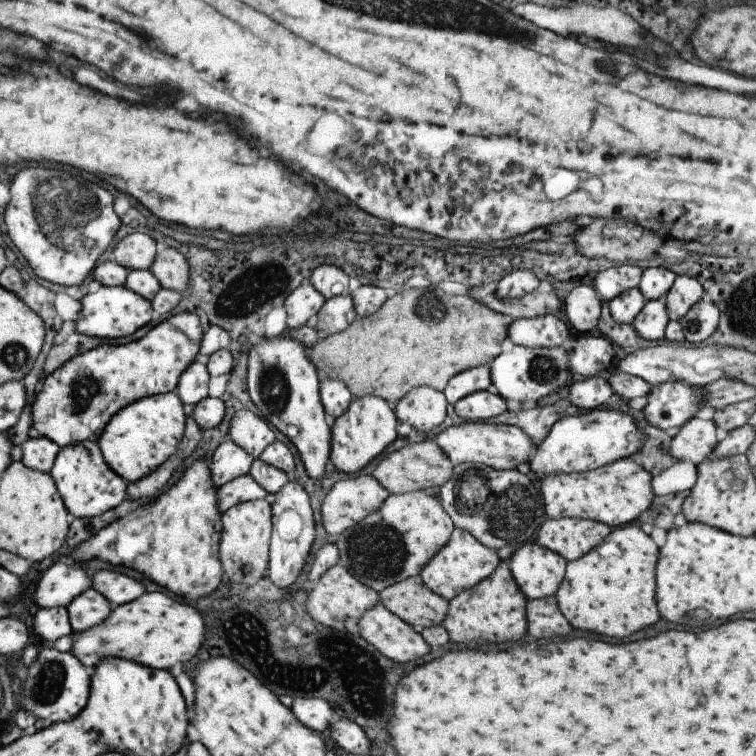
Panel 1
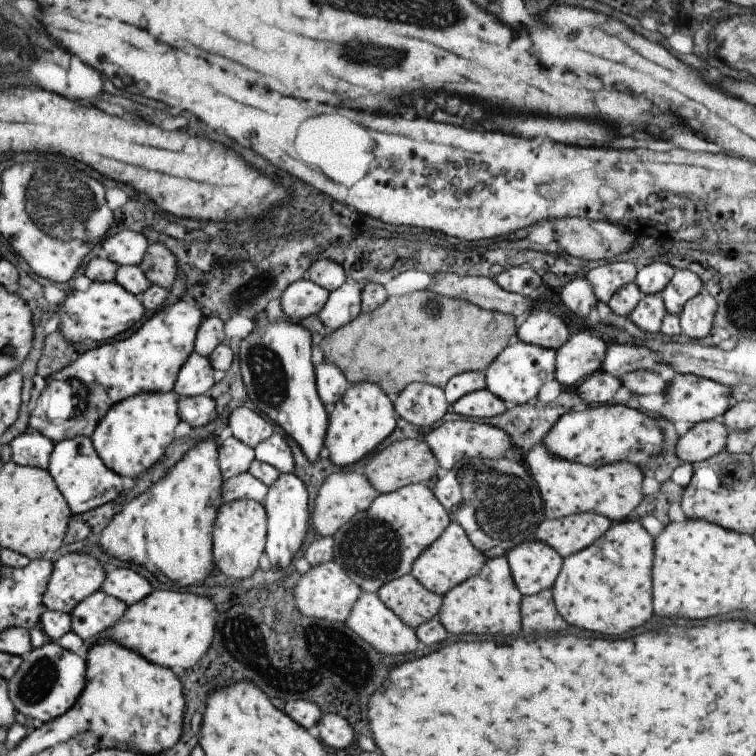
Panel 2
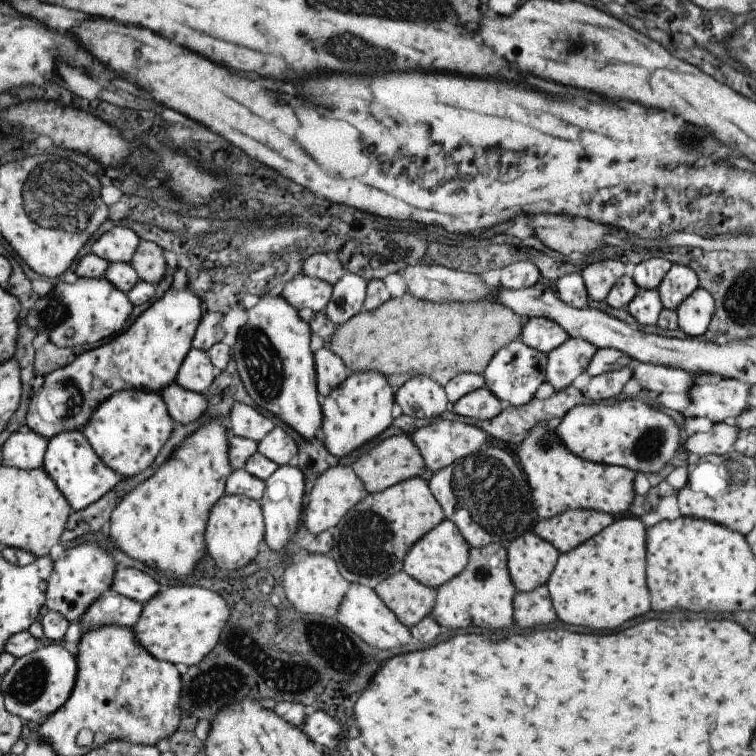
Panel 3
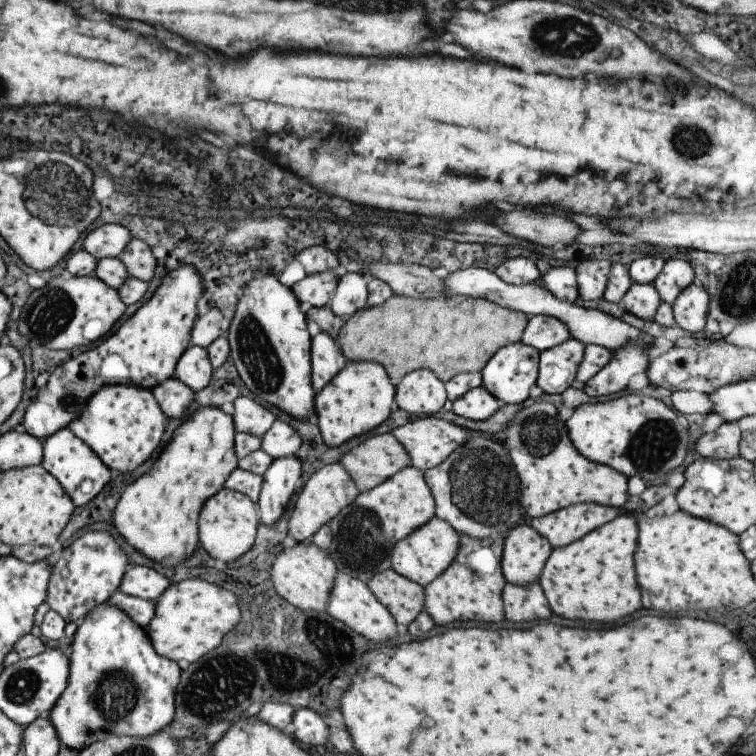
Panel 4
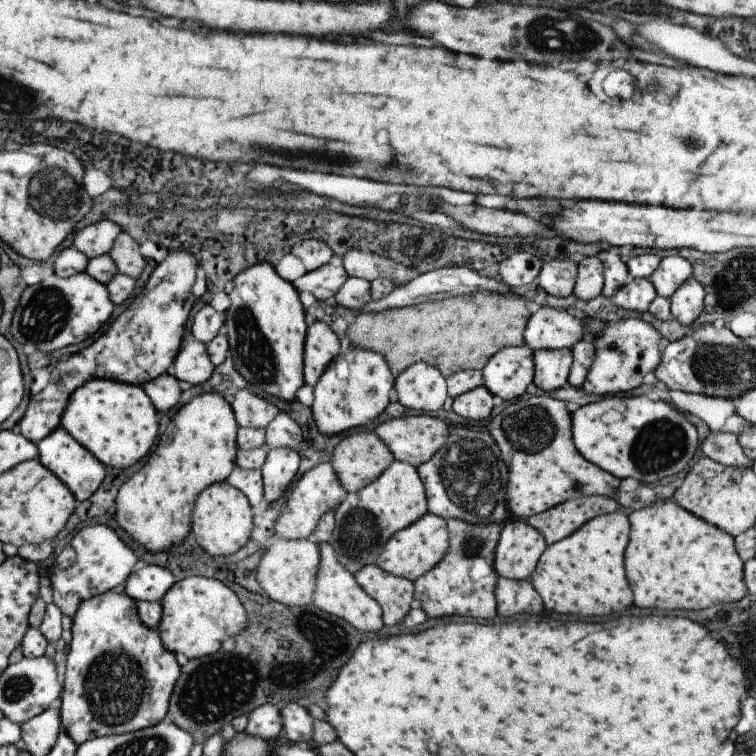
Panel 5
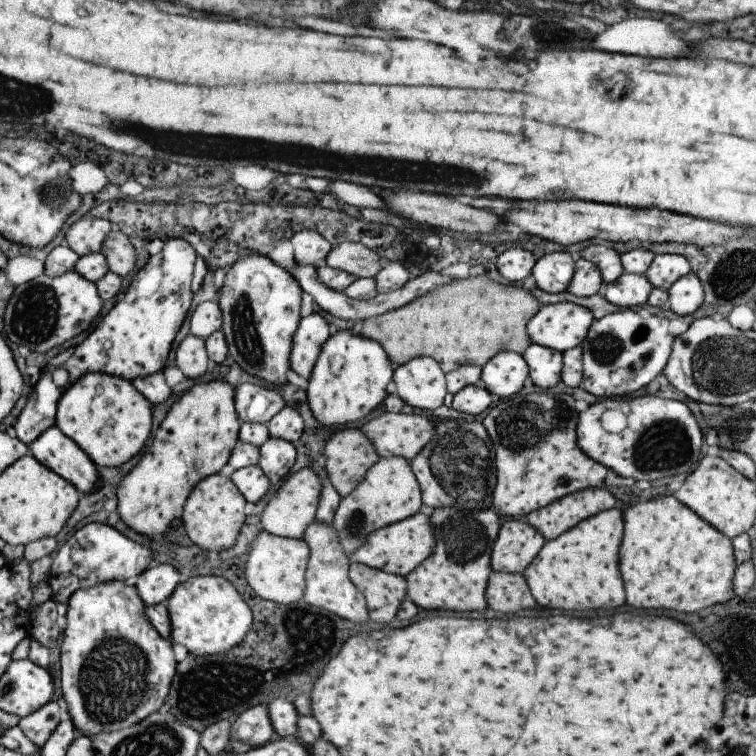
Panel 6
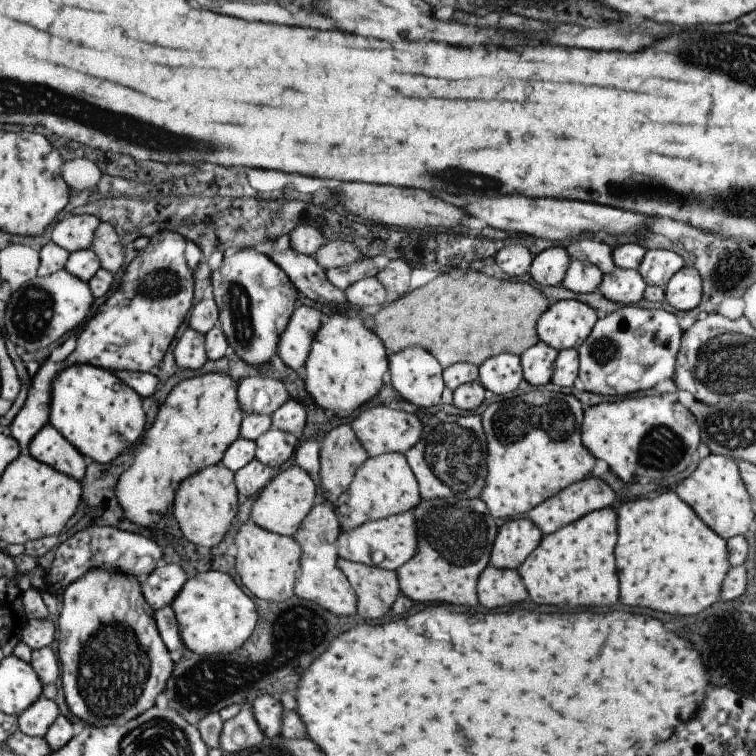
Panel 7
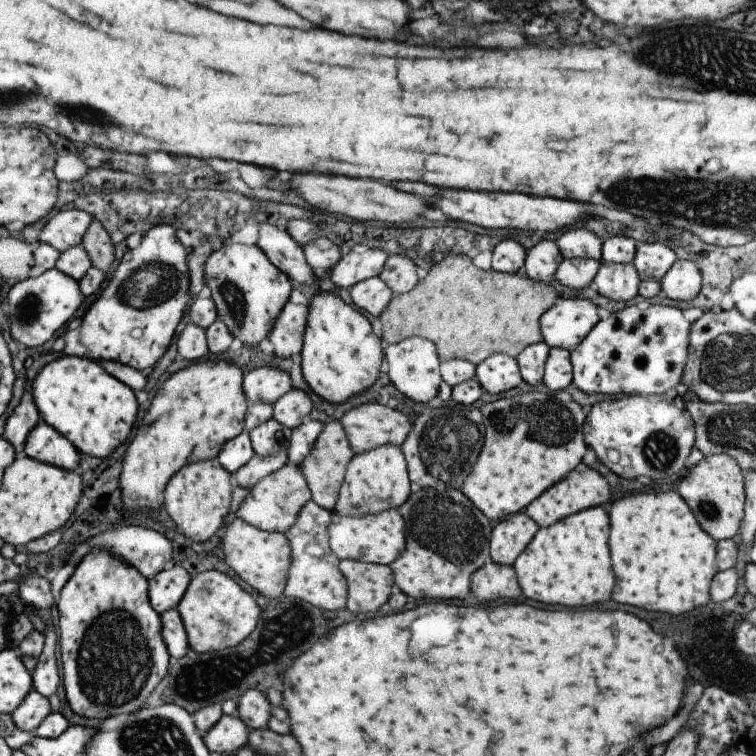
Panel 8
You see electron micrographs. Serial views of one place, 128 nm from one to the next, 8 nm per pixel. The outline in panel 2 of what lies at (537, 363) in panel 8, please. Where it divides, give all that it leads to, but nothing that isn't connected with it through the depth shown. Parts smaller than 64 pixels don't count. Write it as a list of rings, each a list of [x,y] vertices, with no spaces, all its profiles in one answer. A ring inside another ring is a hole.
[[[585,328],[571,335],[556,349],[554,378],[564,389],[572,389],[600,368],[605,342]]]

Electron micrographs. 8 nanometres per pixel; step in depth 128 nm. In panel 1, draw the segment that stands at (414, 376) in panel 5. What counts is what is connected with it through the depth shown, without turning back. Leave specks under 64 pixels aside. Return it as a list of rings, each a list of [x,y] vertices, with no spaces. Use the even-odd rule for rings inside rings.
[[[422,386],[409,390],[399,402],[396,402],[392,411],[397,420],[407,423],[417,432],[425,433],[443,422],[447,403],[442,392]]]

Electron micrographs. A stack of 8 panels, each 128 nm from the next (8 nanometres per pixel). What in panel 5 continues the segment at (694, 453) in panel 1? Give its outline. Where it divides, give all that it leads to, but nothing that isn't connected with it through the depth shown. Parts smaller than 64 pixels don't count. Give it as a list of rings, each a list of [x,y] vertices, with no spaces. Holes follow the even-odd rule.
[[[710,431],[699,450],[705,457],[726,467],[749,467],[751,464],[733,433]]]

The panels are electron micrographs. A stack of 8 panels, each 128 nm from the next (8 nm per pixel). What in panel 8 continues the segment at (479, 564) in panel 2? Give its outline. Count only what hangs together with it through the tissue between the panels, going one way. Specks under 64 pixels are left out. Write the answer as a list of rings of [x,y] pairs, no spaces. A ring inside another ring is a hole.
[[[397,509],[358,517],[340,516],[331,511],[330,519],[332,522],[327,529],[329,548],[339,560],[351,559],[364,563],[388,565],[404,551],[404,520]]]

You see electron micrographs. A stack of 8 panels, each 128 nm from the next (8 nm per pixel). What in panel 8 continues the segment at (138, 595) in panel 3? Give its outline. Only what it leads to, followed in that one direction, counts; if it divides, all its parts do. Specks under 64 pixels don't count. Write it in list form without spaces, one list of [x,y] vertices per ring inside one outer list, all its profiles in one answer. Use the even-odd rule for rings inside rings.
[[[171,566],[155,573],[155,576],[147,581],[147,596],[151,608],[158,615],[175,608],[190,580],[183,567]]]

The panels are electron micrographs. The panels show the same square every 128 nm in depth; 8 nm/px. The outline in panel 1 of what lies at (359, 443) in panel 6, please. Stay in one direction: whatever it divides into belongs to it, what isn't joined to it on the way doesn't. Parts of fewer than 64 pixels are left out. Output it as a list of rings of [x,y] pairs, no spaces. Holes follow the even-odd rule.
[[[421,441],[406,444],[403,448],[381,458],[371,472],[371,476],[391,495],[400,495],[411,491],[427,490],[427,488],[440,488],[452,477],[453,468],[448,456],[445,456],[435,441]]]

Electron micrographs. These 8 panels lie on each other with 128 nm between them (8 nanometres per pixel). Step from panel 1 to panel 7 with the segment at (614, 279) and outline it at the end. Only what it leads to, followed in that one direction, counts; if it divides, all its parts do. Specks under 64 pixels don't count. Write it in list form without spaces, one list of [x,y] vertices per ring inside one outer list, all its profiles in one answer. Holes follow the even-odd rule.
[[[571,261],[561,285],[575,294],[592,293],[597,290],[602,275],[602,272],[590,262]]]

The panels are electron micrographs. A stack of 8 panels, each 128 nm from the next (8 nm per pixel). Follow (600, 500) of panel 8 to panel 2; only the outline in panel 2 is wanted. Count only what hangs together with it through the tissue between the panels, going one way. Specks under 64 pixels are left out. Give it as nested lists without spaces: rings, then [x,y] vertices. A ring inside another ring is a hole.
[[[577,513],[558,519],[545,518],[537,525],[534,538],[550,546],[564,559],[593,544],[612,523],[593,513]]]

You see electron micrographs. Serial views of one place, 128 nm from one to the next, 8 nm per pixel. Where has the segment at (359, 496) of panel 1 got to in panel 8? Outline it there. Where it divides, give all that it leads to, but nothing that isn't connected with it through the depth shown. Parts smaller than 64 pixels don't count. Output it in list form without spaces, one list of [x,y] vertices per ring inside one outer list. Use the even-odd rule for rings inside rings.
[[[285,464],[258,480],[258,483],[248,490],[247,497],[241,502],[236,516],[258,529],[284,533],[292,526],[300,508],[310,498],[309,487],[301,471],[293,464]]]

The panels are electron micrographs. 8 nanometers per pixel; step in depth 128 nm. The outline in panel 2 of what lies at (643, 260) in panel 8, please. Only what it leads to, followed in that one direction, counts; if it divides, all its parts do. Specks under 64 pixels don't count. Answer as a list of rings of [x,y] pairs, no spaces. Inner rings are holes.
[[[686,268],[675,270],[668,285],[660,292],[666,312],[678,316],[685,302],[693,298],[701,286],[702,282],[694,272]]]

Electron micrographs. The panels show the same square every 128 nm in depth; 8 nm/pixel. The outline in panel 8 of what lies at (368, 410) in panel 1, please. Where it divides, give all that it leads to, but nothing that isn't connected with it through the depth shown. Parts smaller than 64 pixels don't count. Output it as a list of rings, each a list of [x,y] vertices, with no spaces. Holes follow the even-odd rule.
[[[316,291],[313,300],[307,304],[308,317],[303,335],[301,350],[299,351],[300,368],[304,382],[317,393],[325,402],[341,404],[353,395],[367,391],[378,379],[379,364],[384,358],[383,342],[373,333],[370,323],[351,305],[345,304],[341,298]]]

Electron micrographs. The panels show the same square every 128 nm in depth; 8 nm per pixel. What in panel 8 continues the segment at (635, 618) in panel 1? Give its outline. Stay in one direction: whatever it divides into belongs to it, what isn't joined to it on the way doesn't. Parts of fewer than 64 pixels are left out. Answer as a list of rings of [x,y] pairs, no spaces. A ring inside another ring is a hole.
[[[598,507],[565,517],[548,527],[539,527],[525,550],[513,561],[512,567],[525,598],[581,608],[605,602],[611,596],[615,578],[607,548],[607,514]]]

